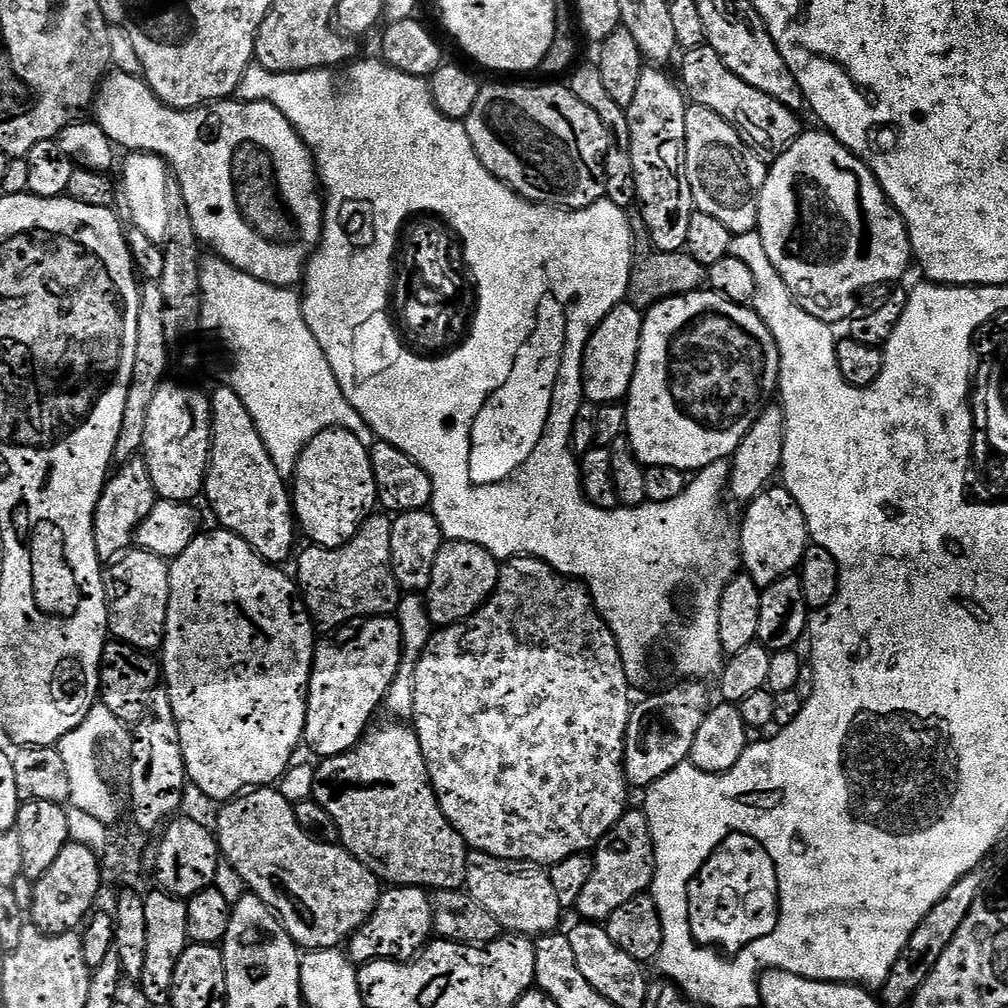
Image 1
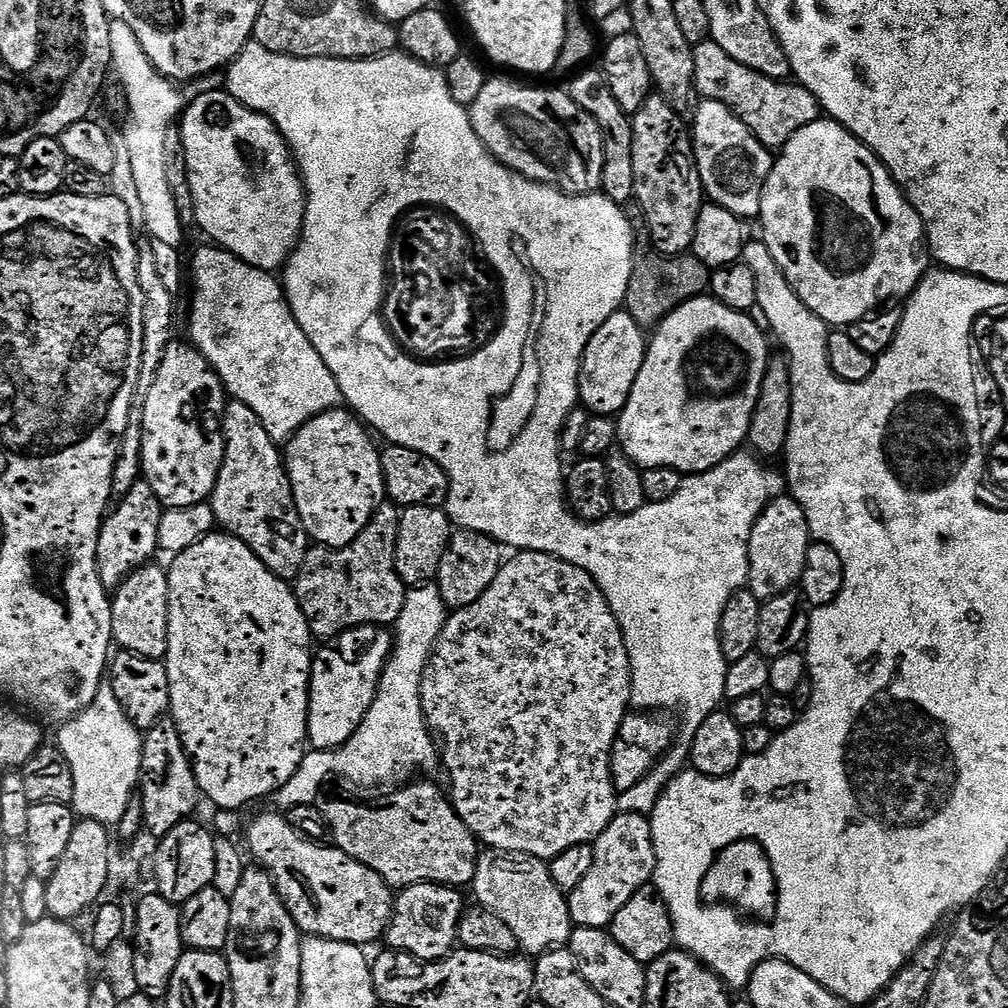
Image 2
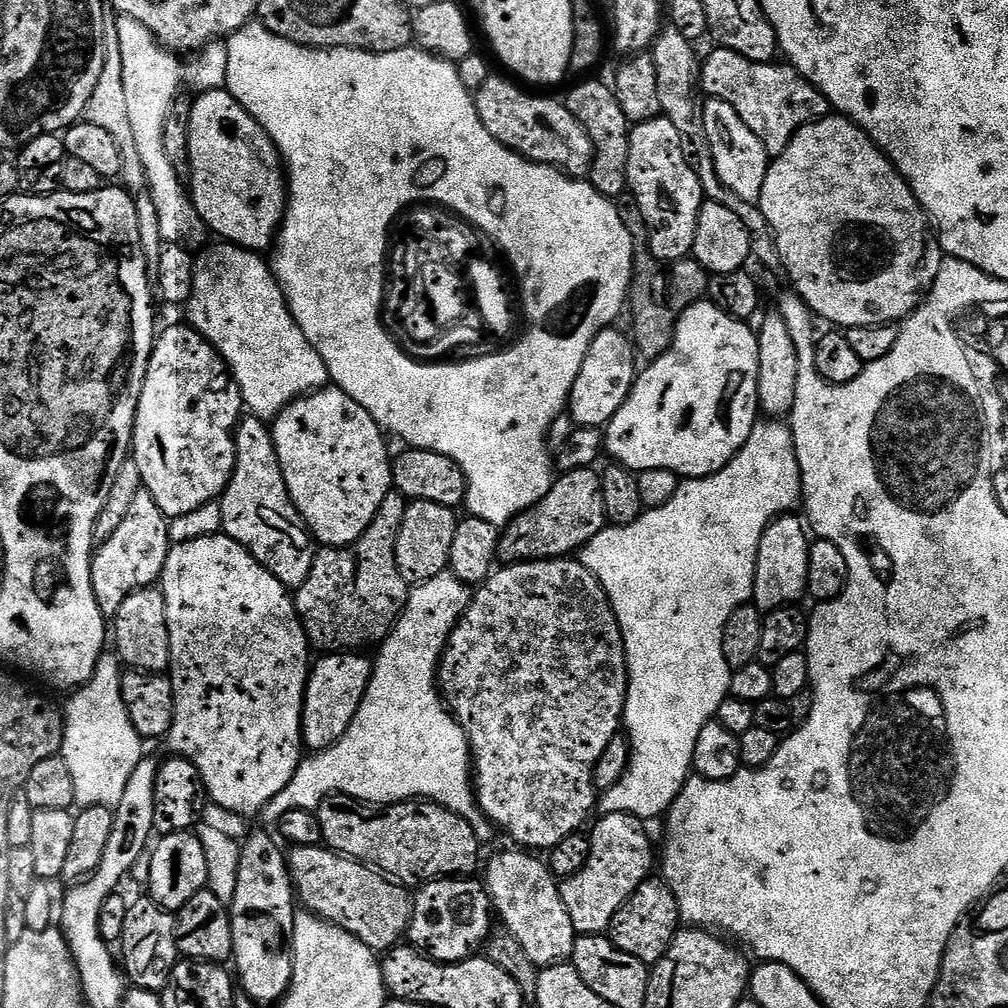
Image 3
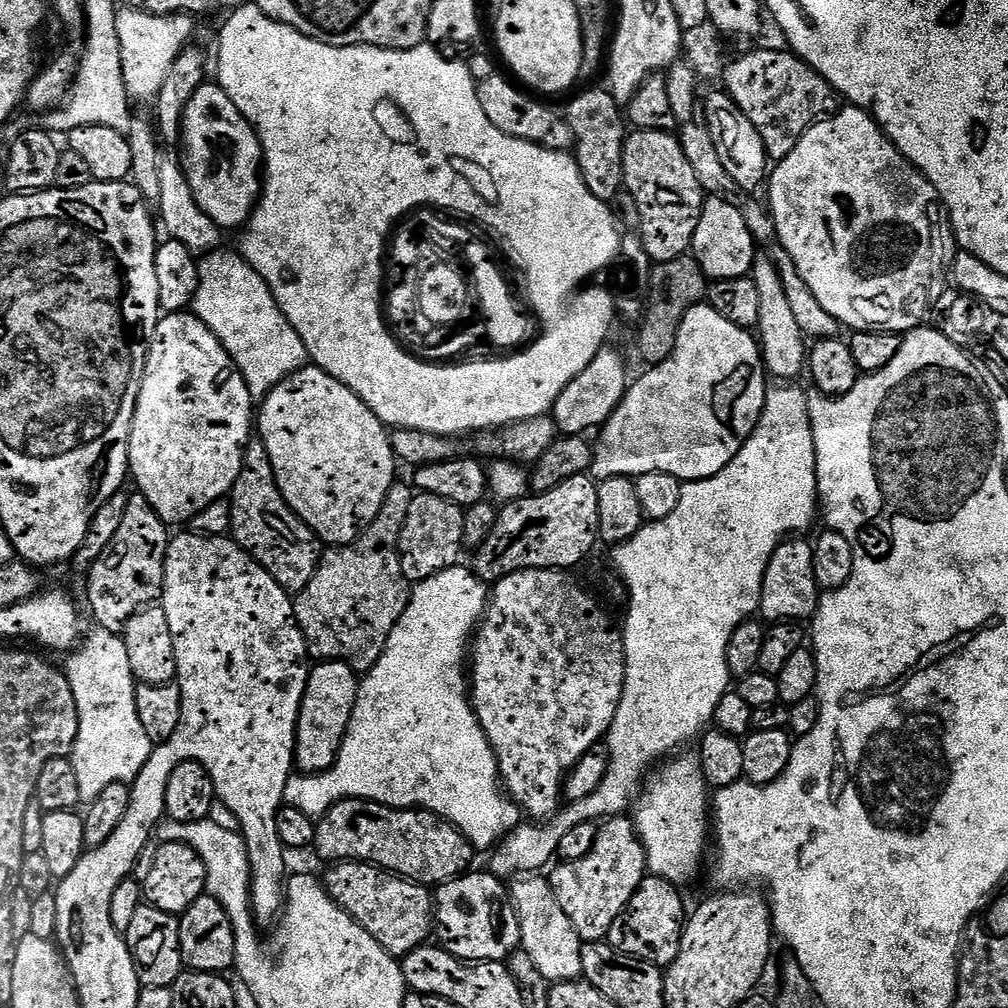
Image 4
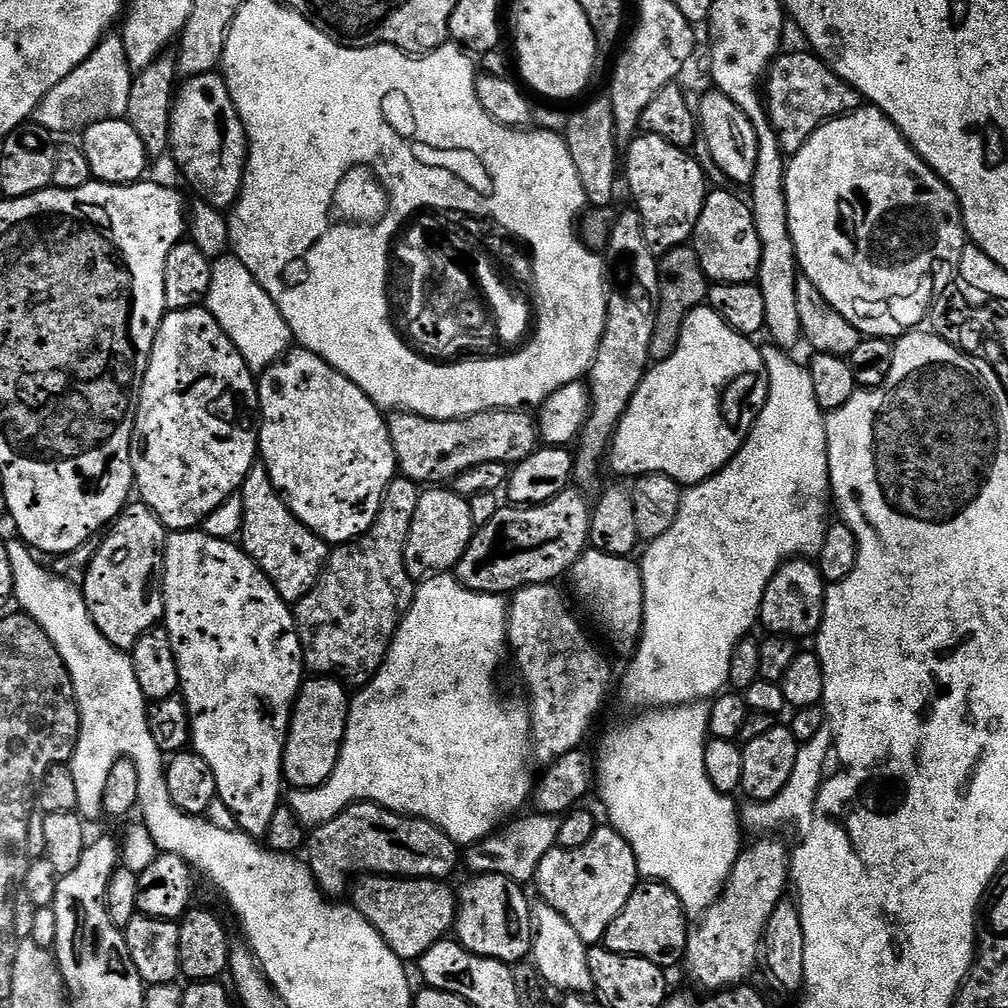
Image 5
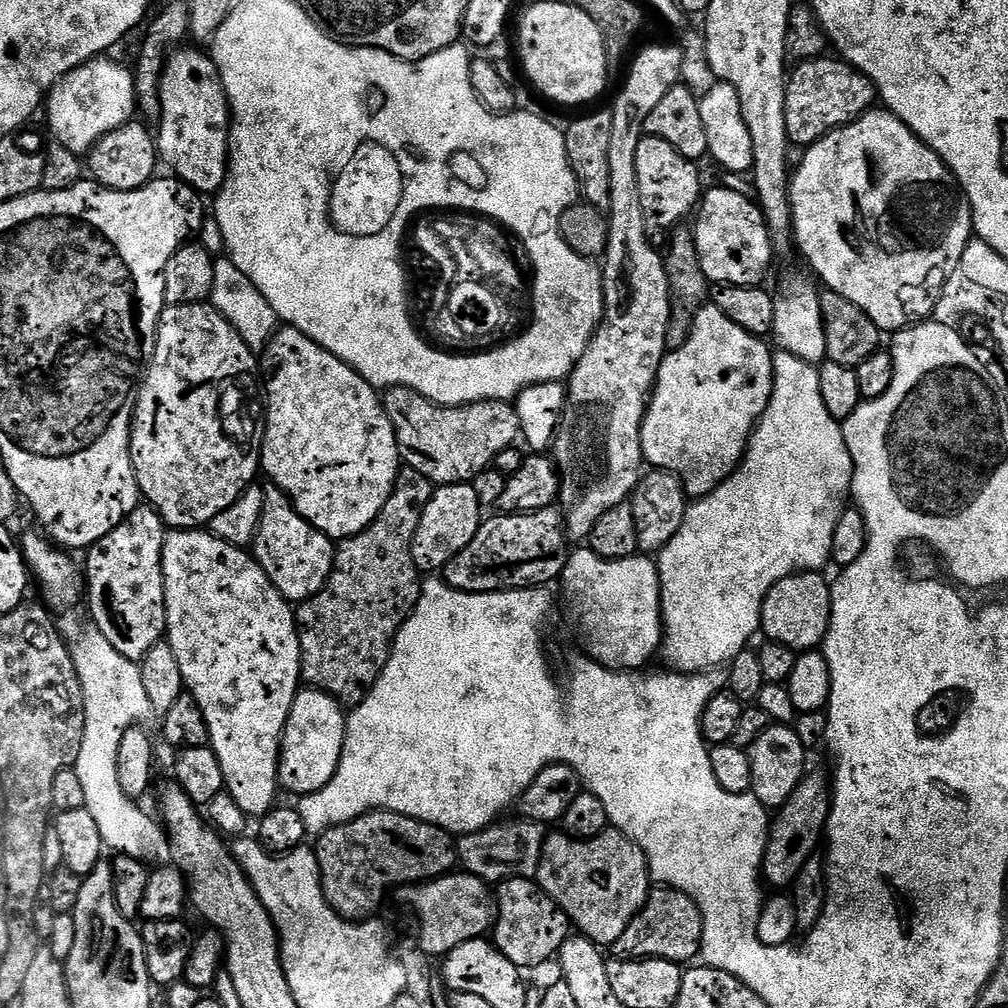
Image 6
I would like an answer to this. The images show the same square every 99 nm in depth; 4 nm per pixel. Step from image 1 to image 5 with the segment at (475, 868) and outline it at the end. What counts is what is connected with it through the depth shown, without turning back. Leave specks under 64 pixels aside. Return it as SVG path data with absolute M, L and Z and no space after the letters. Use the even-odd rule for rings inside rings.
M543 902L533 903L532 935L530 960L549 989L557 988L560 994L588 994L593 991L588 965L589 945L582 942L578 930L574 930L558 910Z

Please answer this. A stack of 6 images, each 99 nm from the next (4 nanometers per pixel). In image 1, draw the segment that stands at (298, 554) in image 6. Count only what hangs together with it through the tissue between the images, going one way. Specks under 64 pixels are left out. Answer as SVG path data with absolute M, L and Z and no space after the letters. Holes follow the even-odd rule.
M220 386L216 393L211 393L212 402L212 456L208 459L208 476L204 480L203 499L208 499L212 512L221 529L233 532L269 564L283 565L283 560L291 561L294 556L292 547L298 537L298 524L294 519L294 500L290 488L286 485L286 477L274 466L274 458L270 458L270 450L262 442L262 434L258 434L258 426L254 426L254 418L250 418L250 410L242 406L242 398L234 394L227 386Z

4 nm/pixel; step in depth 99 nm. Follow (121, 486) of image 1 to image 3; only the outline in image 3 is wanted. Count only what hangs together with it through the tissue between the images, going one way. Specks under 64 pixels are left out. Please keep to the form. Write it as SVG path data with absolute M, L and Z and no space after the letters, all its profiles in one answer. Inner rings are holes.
M140 491L130 505L126 518L110 534L105 544L95 549L92 557L92 585L94 598L106 618L115 617L118 606L143 588L151 588L163 577L170 541L168 538L169 517L158 510L158 502L152 495Z

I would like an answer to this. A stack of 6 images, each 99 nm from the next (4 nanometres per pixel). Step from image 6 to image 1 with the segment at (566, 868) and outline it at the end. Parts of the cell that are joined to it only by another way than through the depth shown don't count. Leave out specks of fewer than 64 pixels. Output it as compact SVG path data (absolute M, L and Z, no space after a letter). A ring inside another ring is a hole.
M625 811L623 818L609 830L594 849L590 882L586 882L578 898L575 911L581 912L588 922L607 921L618 906L630 902L630 898L645 895L652 887L652 876L656 873L656 855L652 835L643 811Z

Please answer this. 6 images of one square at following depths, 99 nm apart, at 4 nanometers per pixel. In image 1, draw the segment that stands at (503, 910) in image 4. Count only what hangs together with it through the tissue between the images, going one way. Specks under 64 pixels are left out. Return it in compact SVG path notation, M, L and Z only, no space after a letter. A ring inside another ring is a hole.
M392 886L387 890L381 891L380 900L376 904L376 908L372 912L372 916L368 919L364 925L356 931L353 936L349 936L346 941L346 955L353 964L357 966L363 966L368 964L372 960L399 960L401 962L406 960L415 960L418 953L433 939L434 929L432 927L432 901L429 893L422 888L414 888L411 886Z

